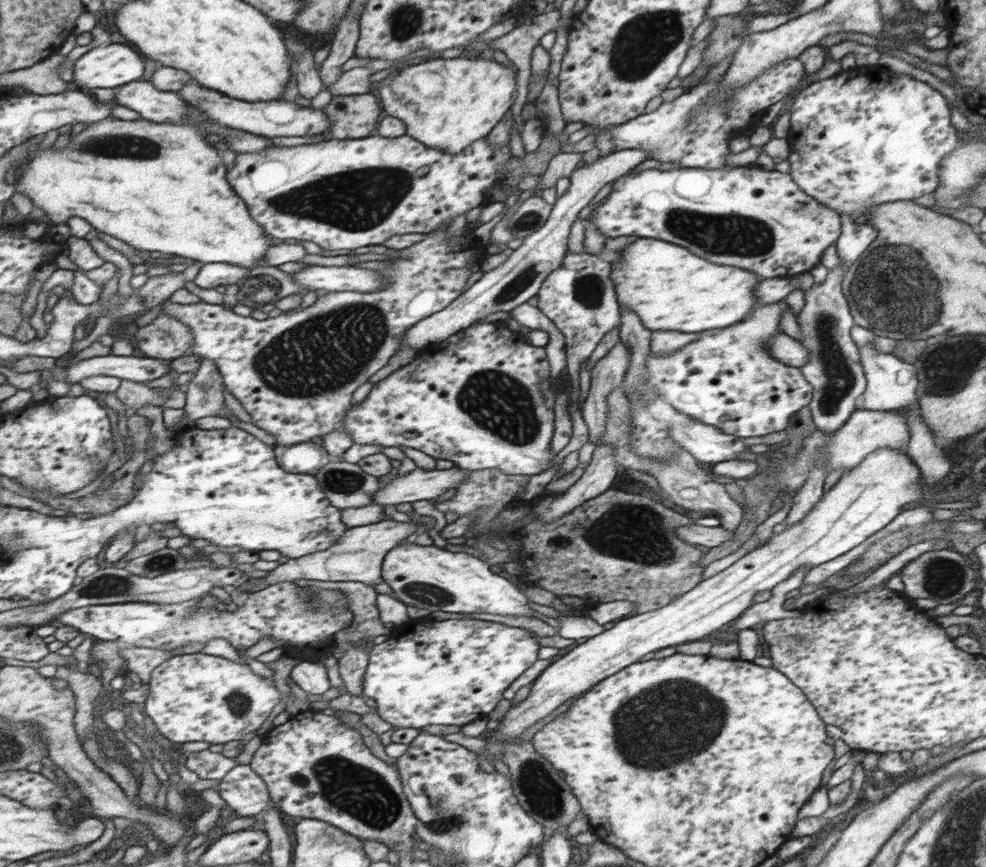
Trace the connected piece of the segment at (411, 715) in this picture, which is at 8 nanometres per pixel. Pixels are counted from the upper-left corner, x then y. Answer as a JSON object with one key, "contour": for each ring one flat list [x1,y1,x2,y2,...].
{"contour":[[430,618,419,619,408,624,408,629,400,636,387,639,378,645,373,645,369,650,368,665,364,675,362,684,363,698,373,698,376,701,376,712,382,720,392,724,392,726,400,728,412,727,421,729,428,724,452,724,452,726,461,726,468,724,474,720,478,720,482,716,492,712,500,700,502,700,504,690,532,666,538,660,538,650,540,648,536,637,532,637,530,630,525,628,512,627,506,624,487,621,487,620,466,620,466,619,448,619,442,621,431,620]]}

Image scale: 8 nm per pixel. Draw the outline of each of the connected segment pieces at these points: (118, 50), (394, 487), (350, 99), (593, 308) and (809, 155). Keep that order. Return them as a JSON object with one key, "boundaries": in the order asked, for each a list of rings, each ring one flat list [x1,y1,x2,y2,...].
{"boundaries":[[[124,44,98,46,74,62,76,84,88,88,112,89,140,80,144,58]],[[456,466,450,470,422,470,422,468,416,468,412,472,398,475,393,477,389,484,386,484,383,488,380,487,374,495,372,495,372,502,378,504,378,506,394,506,397,504,404,504,404,502,416,502,416,500,429,500,432,502,436,497,443,496,444,494,450,494,452,491,458,489,458,485,462,485,462,481,466,479,466,475,470,472,466,472,464,469,458,469]],[[375,93,333,96,324,113,330,119,328,134,334,139,369,137,380,122,380,106]],[[568,252,564,256,562,266,548,274,538,291,539,301,537,307,552,320,565,336,567,370,571,378,570,385,572,387,571,405,569,407,572,435,567,446,558,452,556,458,554,458,554,466,550,470,529,477,526,490,522,492,524,500,522,500,521,504,523,505,530,507,531,503,536,503,543,498,548,493,545,486,559,471,564,458,574,451,579,451,588,442,590,434,588,426,583,420,583,412,579,402,581,393,579,383,580,365,594,352,600,339,606,333,622,324,622,318,620,318,621,308,618,300,616,300,616,289,614,289,614,281,610,279,610,270,611,262,606,262,606,260,598,258,598,256]],[[879,67,842,70,833,77,814,81,799,89,789,107,789,174,806,196,852,219,862,216,870,206,911,201,934,193,940,181,940,161,954,151,961,138,950,120,950,102,938,90,907,74,884,74]]]}

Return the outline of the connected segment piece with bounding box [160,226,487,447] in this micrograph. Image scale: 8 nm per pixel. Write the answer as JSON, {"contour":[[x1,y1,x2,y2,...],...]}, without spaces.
{"contour":[[442,226,424,234,424,240,393,253,392,260,370,264,384,276,384,286,376,292,328,292,326,296,320,296,314,305,283,311,279,316,264,320,238,315,218,304,201,302,182,305,170,302,169,298,162,302,160,311,176,315,180,321,190,325,194,335,190,352,216,364,225,388,240,401,252,418,252,424,272,435,275,446,290,447,300,442,312,442,314,438,330,435,344,427,346,413,354,404,355,390,386,366,388,360,401,349,402,336,408,328,434,312,440,312,463,293,472,274,470,259,486,258,486,247,477,244,470,231,453,240,447,236,448,227]]}

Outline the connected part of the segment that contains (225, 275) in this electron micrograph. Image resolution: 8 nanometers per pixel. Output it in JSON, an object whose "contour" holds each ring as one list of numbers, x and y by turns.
{"contour":[[212,262,203,264,194,278,194,283,198,288,216,288,216,286,226,286,236,283,250,272,252,268,242,268,226,262]]}

